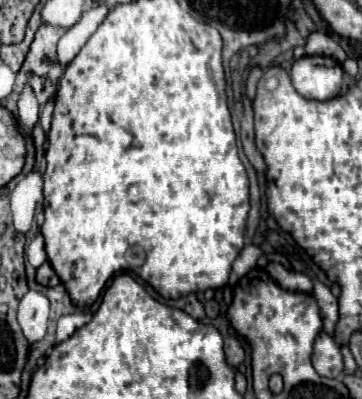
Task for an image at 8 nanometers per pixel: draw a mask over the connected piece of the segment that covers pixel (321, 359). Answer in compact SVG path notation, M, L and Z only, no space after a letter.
M320 333L316 343L314 343L314 353L312 353L312 365L316 373L326 375L326 377L338 377L344 371L344 359L340 353L338 343L328 335Z

